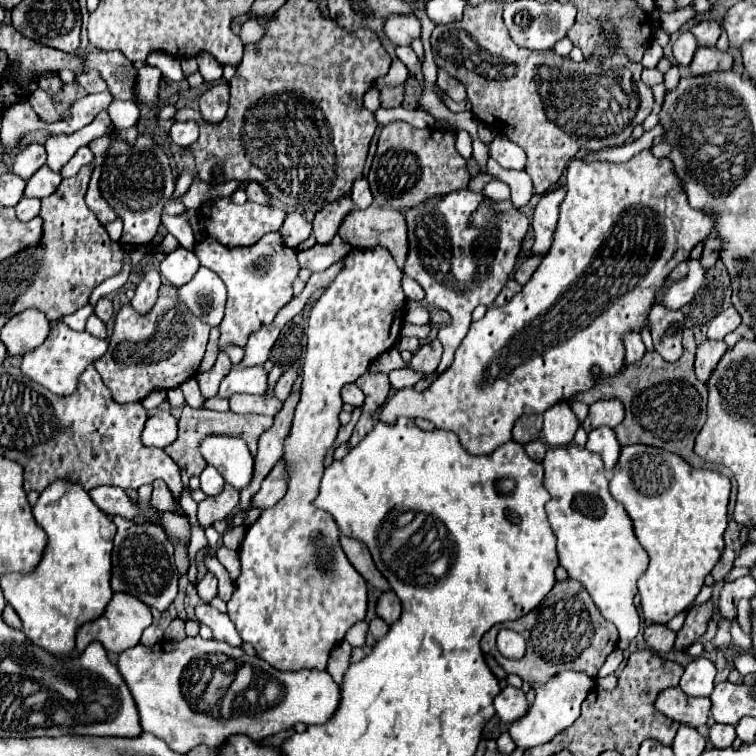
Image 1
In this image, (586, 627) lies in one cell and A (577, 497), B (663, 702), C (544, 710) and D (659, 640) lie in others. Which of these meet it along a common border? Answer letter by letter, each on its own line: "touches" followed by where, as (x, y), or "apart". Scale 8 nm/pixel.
A: touches (596, 606)
B: apart
C: touches (566, 670)
D: apart

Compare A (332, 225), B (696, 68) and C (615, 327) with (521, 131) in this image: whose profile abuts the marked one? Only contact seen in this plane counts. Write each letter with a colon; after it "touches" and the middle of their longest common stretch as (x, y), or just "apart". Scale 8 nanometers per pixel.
A: apart
B: apart
C: touches (569, 161)

